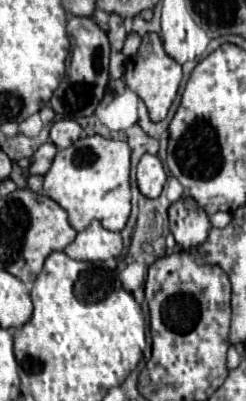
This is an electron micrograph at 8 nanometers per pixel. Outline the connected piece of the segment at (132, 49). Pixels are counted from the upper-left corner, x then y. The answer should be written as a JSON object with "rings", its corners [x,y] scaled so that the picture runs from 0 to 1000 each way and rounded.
{"rings":[[[528,82],[528,87],[512,92],[512,102],[504,102],[496,132],[504,132],[512,142],[537,142],[537,137],[561,127],[561,112],[569,112],[569,92],[561,92],[553,82]]]}

